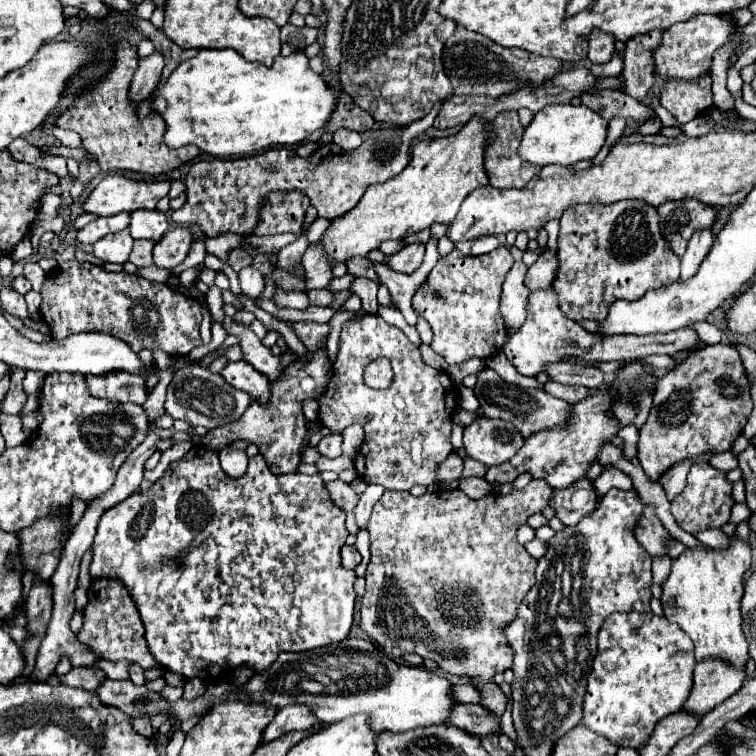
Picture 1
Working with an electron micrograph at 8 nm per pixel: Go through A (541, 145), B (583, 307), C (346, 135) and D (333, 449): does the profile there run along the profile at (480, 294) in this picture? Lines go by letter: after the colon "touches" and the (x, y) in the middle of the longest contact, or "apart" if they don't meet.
A: apart
B: apart
C: apart
D: apart

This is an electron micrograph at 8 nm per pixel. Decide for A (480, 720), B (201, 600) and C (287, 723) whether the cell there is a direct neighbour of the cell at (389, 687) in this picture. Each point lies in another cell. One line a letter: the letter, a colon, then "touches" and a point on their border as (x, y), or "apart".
A: touches (449, 713)
B: touches (298, 652)
C: touches (300, 705)

